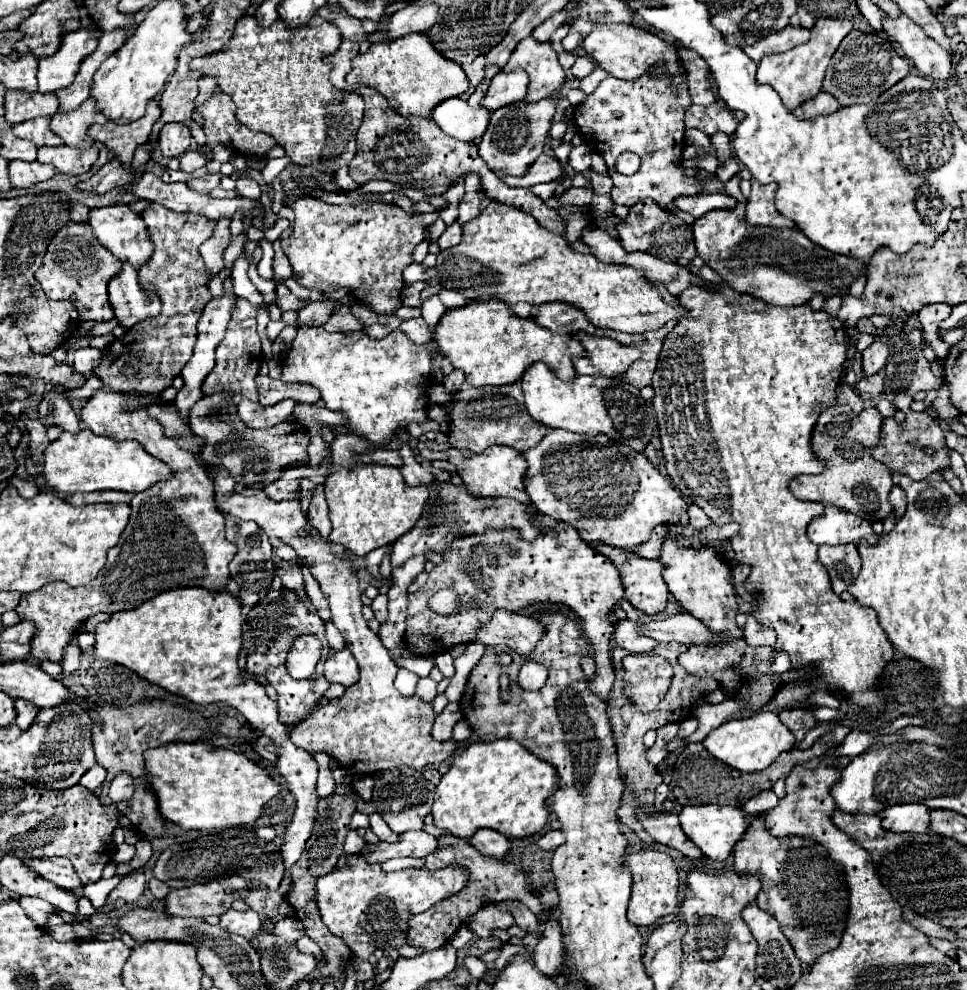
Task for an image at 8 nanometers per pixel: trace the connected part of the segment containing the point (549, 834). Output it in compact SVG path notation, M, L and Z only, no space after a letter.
M546 831L544 835L538 837L538 843L536 845L540 849L554 849L560 843L564 843L564 837L560 835L560 831Z

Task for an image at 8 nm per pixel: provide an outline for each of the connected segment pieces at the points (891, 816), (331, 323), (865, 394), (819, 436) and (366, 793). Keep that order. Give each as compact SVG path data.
M896 805L880 813L882 827L892 833L926 833L930 809L920 805Z
M340 305L322 327L326 331L364 331L364 325L354 317L348 305Z
M868 375L864 379L860 379L854 387L854 391L862 397L862 399L872 399L876 395L880 395L886 389L886 379L882 375Z
M848 405L824 409L812 431L812 451L826 467L820 475L794 477L788 485L792 495L802 501L832 503L868 521L884 519L892 511L888 495L894 483L888 467L872 457L872 451L880 441L880 427L882 415L874 407L868 407L858 415Z
M364 775L364 777L354 779L354 783L352 783L352 785L356 787L356 793L360 795L360 799L368 801L368 799L372 797L372 785L374 785L374 781L372 781L372 777L370 777L370 775Z

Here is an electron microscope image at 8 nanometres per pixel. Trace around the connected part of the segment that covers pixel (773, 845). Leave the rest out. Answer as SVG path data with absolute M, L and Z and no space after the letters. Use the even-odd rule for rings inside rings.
M758 815L748 825L740 843L734 845L733 854L736 871L760 877L762 889L756 897L756 905L778 919L802 969L812 967L822 953L840 945L848 921L848 885L844 867L836 863L820 843L808 847L784 847L784 839L772 837L764 827L764 815Z

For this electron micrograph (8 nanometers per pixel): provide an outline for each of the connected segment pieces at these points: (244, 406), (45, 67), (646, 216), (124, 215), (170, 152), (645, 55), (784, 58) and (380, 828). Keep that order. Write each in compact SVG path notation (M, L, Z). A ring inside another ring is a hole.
M242 399L240 405L238 405L238 415L240 415L240 419L244 421L246 427L270 429L270 427L282 423L294 411L294 407L296 407L296 403L290 401L290 399L280 401L276 405L270 405L270 407Z
M94 25L78 27L62 35L62 43L52 57L40 57L38 61L38 91L52 93L62 87L68 87L80 61L90 55L98 45L98 29Z
M642 199L640 203L632 205L628 217L616 229L620 235L620 243L626 251L644 251L670 263L680 263L696 257L692 227L682 219L676 219L670 211L658 207L658 203L652 199Z
M118 203L110 207L96 207L88 211L88 223L92 227L94 237L98 239L100 245L104 245L108 251L112 251L118 259L132 263L136 269L144 265L144 261L150 259L152 255L152 243L146 231L146 225L138 213L134 213L128 205Z
M166 123L160 131L158 145L164 157L180 157L192 147L190 129L184 123Z
M596 23L592 33L588 33L586 39L582 41L582 47L590 59L594 59L606 73L610 73L616 79L636 79L644 75L656 61L664 61L668 73L678 71L676 47L638 25Z
M830 17L818 19L814 23L814 27L810 29L810 39L804 45L796 45L794 49L784 51L784 53L766 55L758 65L758 77L756 79L760 83L772 85L778 91L778 95L782 97L782 101L786 103L786 107L790 107L794 111L794 107L804 103L804 99L810 99L812 95L816 95L822 89L824 71L830 63L830 57L834 55L840 41L850 31L852 31L852 23L846 19L830 19Z
M376 813L370 815L370 827L378 835L380 841L390 841L390 843L396 843L398 841L398 835L392 833L390 827L384 823L384 819L380 819L380 815L376 815Z

